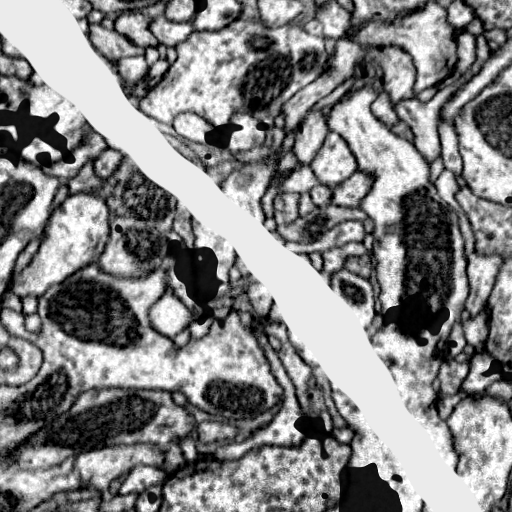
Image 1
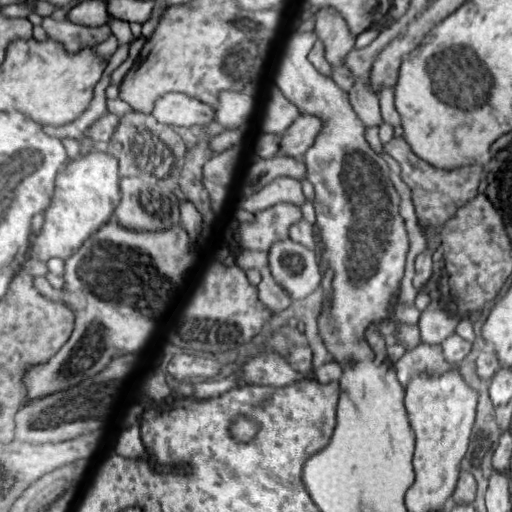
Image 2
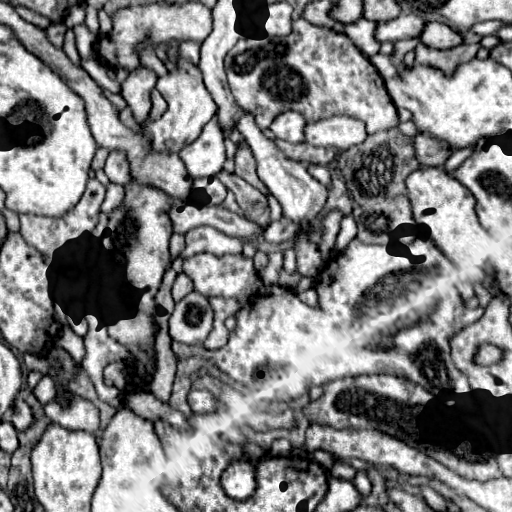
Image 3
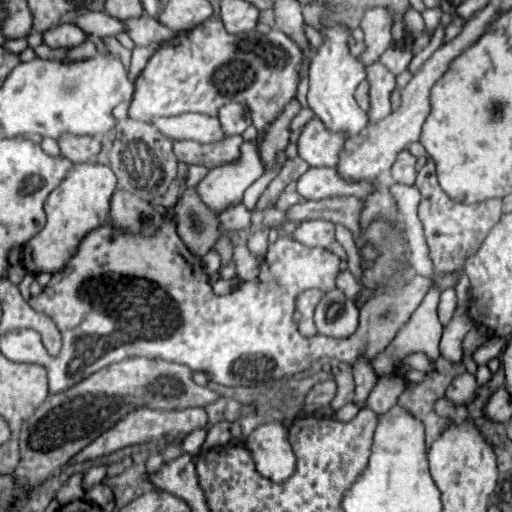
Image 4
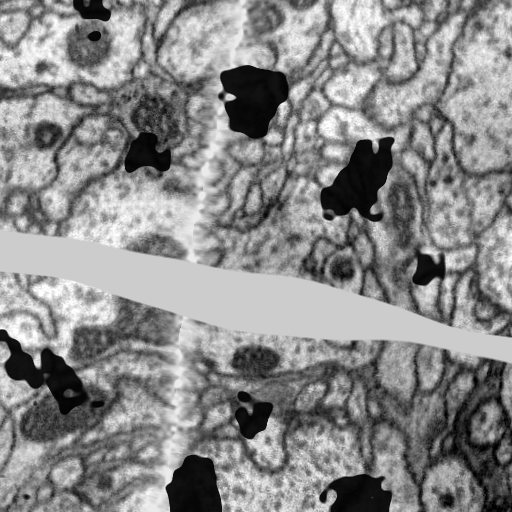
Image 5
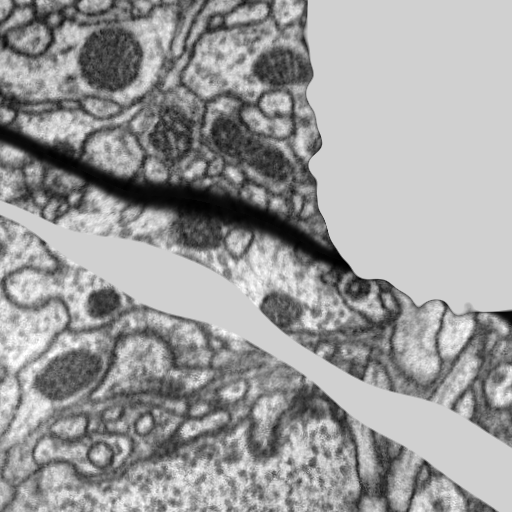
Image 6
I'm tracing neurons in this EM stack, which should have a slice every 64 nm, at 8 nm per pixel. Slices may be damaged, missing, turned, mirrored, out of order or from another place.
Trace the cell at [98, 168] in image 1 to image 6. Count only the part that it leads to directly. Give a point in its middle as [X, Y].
[98, 108]

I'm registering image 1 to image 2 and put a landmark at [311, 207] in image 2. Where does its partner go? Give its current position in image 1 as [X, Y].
[373, 249]

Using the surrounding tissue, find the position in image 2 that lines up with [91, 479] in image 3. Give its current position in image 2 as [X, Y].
[411, 435]

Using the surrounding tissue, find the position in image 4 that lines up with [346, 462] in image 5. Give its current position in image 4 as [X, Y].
[353, 460]

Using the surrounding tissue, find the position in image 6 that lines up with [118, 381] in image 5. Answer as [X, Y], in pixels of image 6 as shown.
[125, 347]

